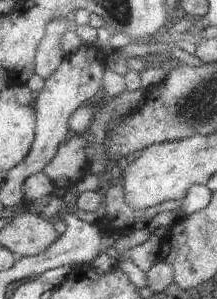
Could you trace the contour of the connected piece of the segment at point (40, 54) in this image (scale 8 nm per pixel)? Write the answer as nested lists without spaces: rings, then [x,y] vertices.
[[[72,16],[61,17],[51,23],[45,38],[41,41],[37,51],[35,73],[45,81],[63,66],[68,54],[65,52],[63,35],[68,31],[68,21]]]

